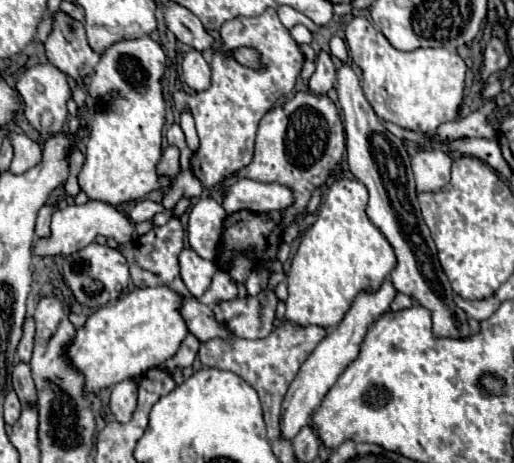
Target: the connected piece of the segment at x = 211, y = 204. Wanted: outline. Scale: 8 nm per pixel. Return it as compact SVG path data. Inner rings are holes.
M201 198L189 212L187 222L187 238L191 248L199 256L217 256L221 236L223 236L223 220L227 218L221 204L209 198Z

